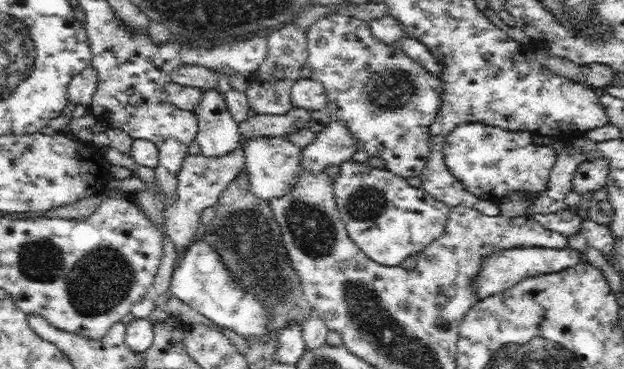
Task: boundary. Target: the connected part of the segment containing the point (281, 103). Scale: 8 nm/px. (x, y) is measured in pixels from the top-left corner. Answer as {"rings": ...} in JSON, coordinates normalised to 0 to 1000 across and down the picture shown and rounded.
{"rings":[[[460,65],[450,81],[426,89],[428,157],[407,195],[415,228],[397,244],[394,260],[402,295],[413,309],[457,312],[468,298],[466,244],[470,225],[479,217],[479,187],[492,176],[494,108],[490,89],[473,65]]]}

